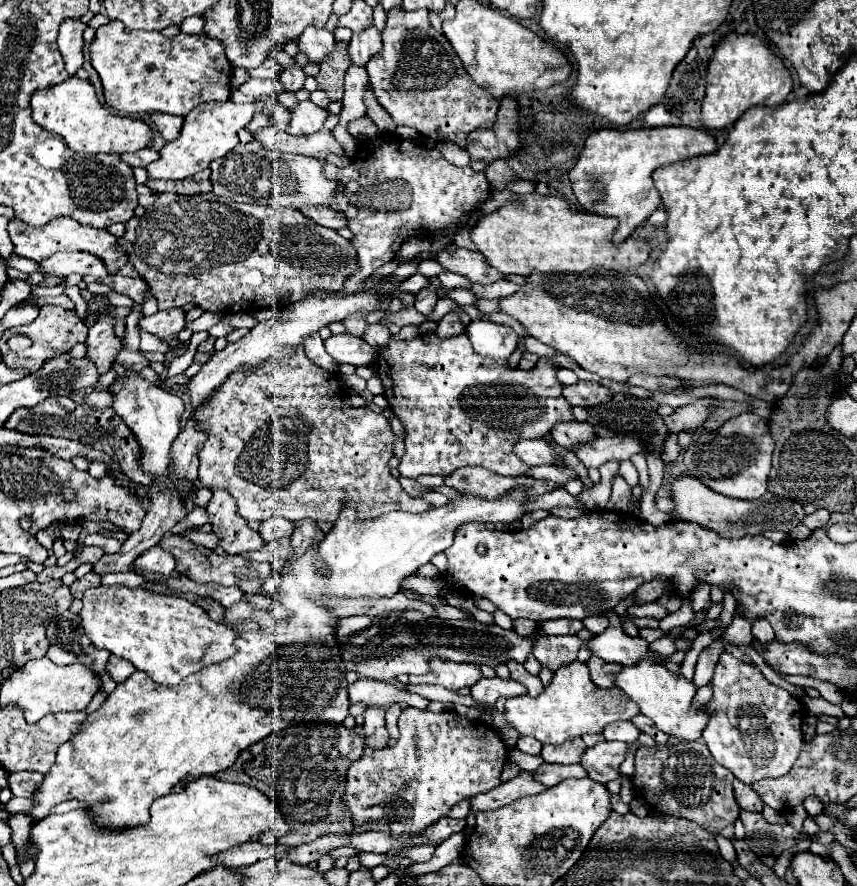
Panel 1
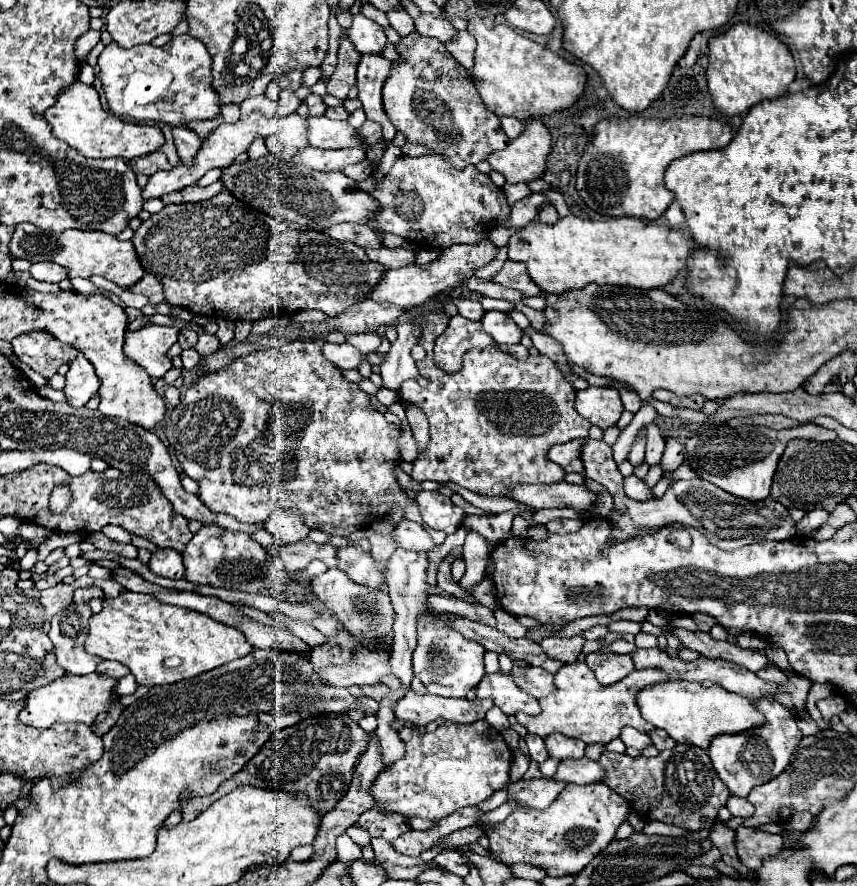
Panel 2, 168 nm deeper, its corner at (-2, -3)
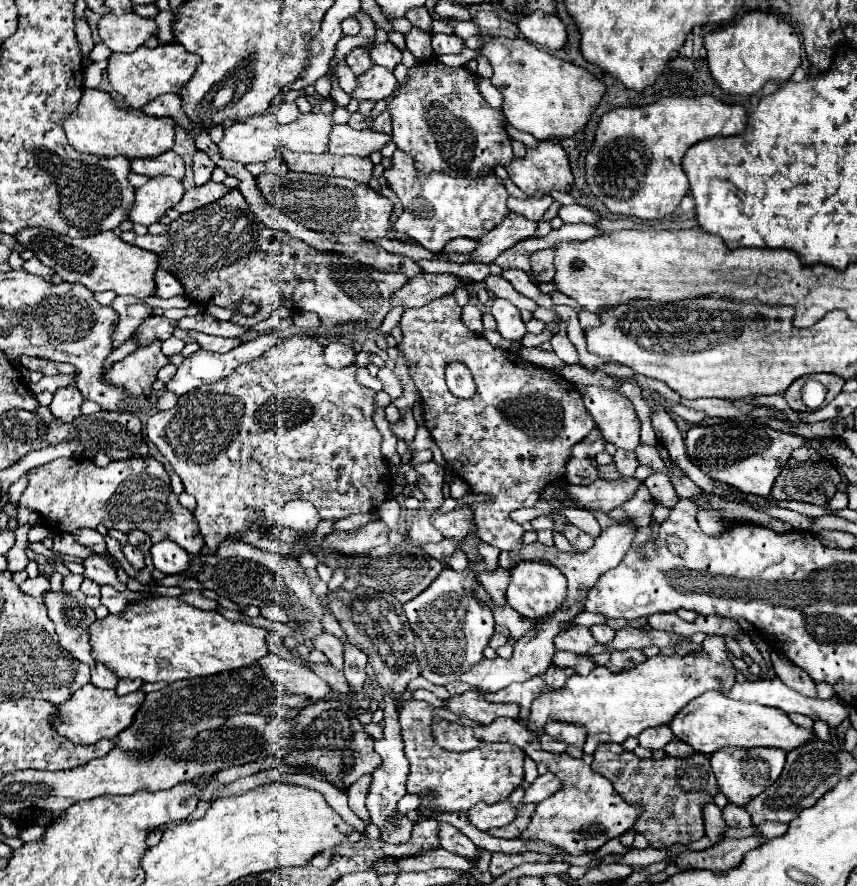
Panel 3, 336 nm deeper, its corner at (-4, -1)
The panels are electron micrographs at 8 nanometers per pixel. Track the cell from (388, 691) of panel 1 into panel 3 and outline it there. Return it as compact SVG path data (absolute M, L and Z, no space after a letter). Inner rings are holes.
M466 691L460 697L448 699L446 707L454 715L468 717L472 721L478 721L480 725L490 725L498 717L518 719L518 713L520 713L518 705L512 705L512 703L508 703L508 705L506 703L490 703L478 691Z

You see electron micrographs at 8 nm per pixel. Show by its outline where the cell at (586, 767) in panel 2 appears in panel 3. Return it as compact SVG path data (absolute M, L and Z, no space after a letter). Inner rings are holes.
M552 773L540 775L532 785L528 785L524 789L522 803L540 803L540 801L550 797L558 789L560 789L560 779L556 775L552 775Z

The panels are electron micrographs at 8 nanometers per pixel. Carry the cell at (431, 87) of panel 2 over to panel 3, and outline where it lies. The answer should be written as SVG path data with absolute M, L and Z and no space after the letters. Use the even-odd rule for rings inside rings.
M424 61L410 69L408 83L398 89L396 99L388 105L388 113L394 123L394 143L400 151L414 159L414 165L422 173L444 173L452 177L480 177L494 171L496 165L508 165L514 155L510 137L504 129L504 115L492 109L478 91L478 77L466 67L446 67L440 61Z

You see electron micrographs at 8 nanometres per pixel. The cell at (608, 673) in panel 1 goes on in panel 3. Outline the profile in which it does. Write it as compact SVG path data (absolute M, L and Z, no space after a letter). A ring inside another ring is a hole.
M626 649L626 651L612 651L612 657L608 661L608 669L618 673L618 671L626 671L626 669L632 669L640 663L646 661L646 655L642 651L636 651L636 649Z

